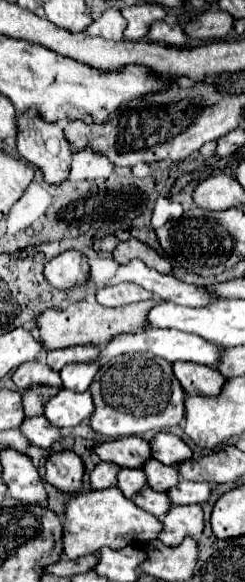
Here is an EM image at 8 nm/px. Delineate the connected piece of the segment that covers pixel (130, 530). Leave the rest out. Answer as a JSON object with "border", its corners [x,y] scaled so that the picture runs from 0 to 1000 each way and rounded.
{"border":[[[437,837],[404,844],[298,847],[265,864],[265,899],[257,899],[257,954],[314,960],[388,950],[412,940],[494,943],[535,933],[600,933],[641,926],[665,902],[567,875],[535,857],[518,857],[478,837]]]}

